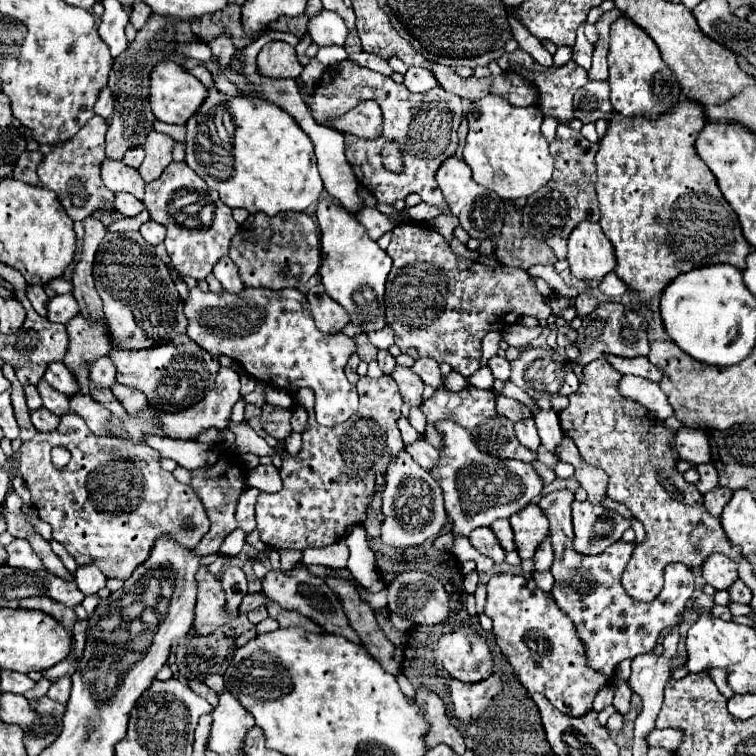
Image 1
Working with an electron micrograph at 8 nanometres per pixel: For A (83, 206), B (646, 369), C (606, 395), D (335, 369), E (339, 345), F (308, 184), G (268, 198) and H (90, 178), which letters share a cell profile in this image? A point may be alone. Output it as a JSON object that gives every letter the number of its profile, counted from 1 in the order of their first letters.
{"A":1,"B":2,"C":3,"D":4,"E":4,"F":5,"G":5,"H":1}

